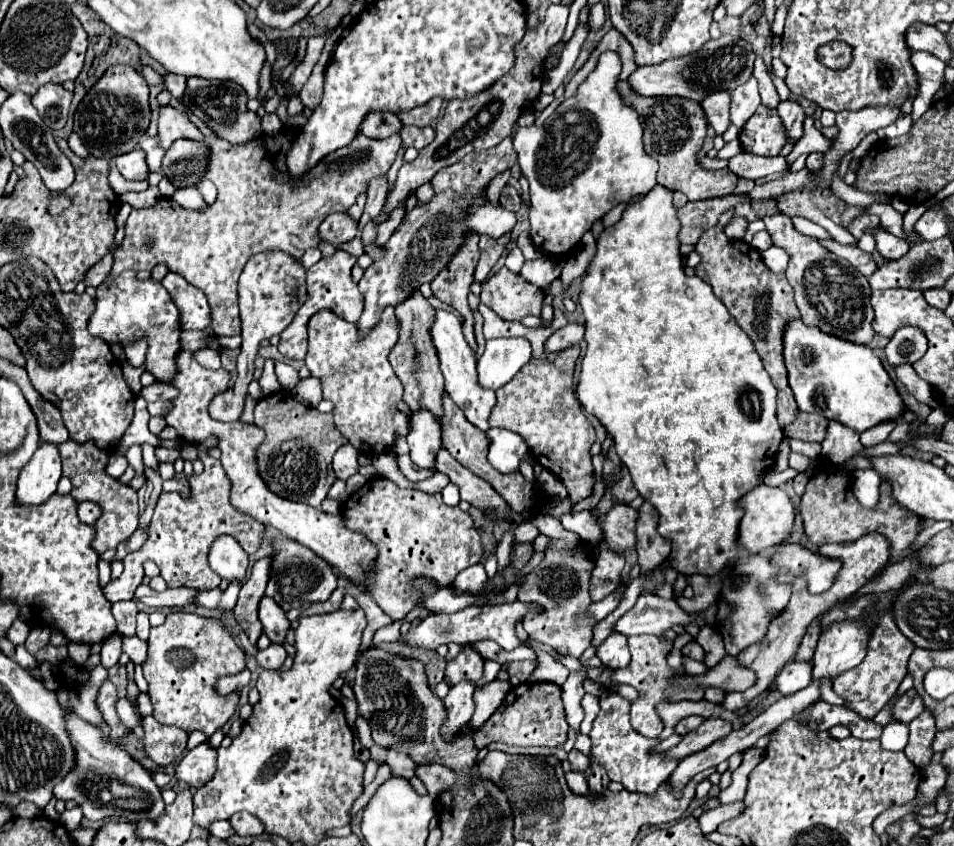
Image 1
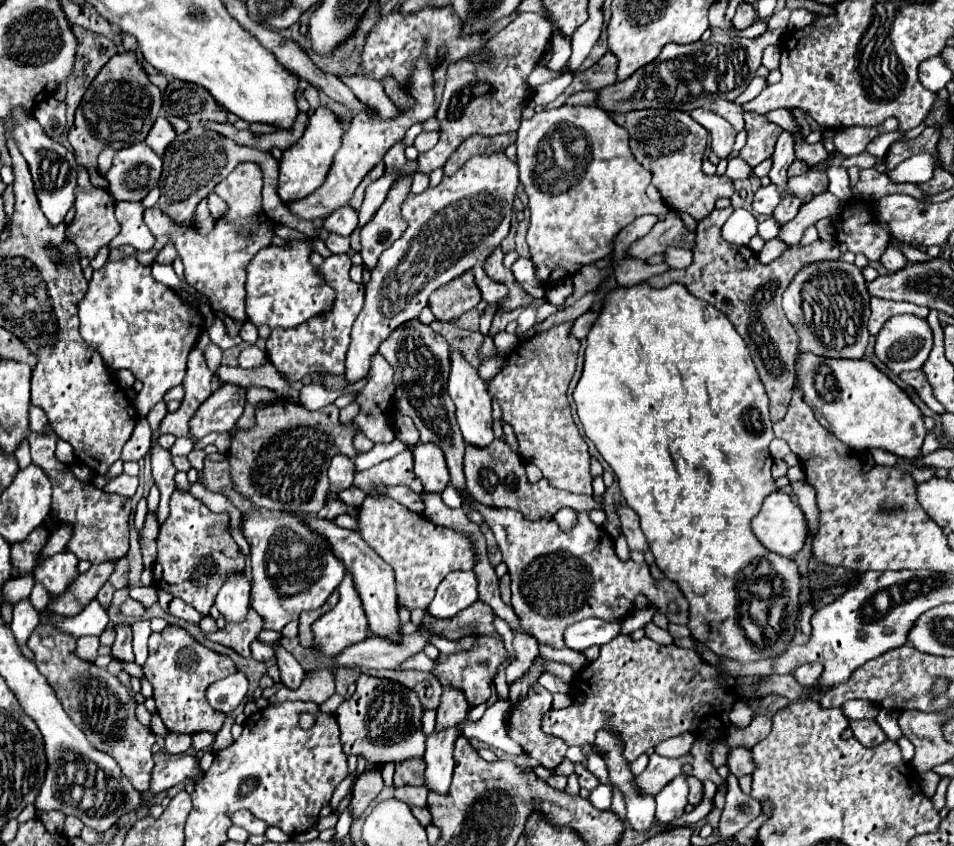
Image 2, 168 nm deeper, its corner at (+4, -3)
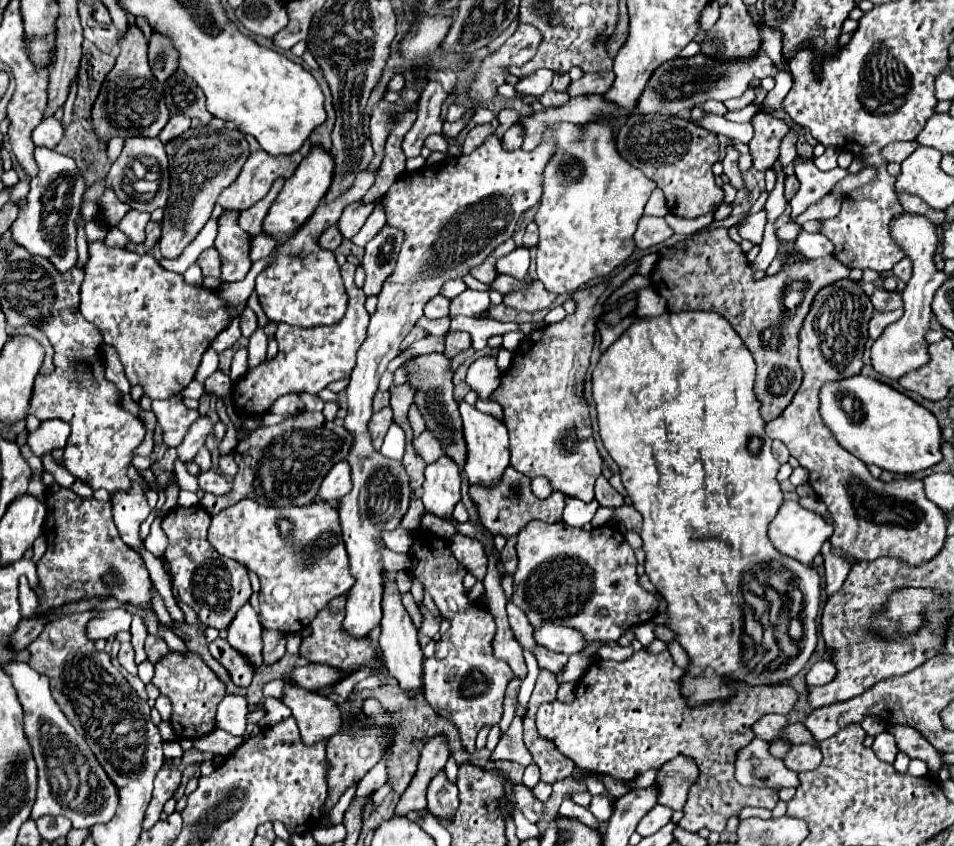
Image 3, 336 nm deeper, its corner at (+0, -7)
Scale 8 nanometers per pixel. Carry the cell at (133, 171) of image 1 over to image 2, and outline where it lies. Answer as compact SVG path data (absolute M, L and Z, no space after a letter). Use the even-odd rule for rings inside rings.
M142 142L132 148L116 152L110 172L106 174L110 182L110 194L116 202L120 200L142 200L150 188L158 184L162 172L162 160ZM140 166L148 170L142 174Z

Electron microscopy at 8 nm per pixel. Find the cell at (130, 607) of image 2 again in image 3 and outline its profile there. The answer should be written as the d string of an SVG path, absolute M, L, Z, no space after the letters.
M116 608L116 610L108 610L108 612L100 612L98 616L94 616L88 626L86 626L86 636L96 642L98 638L110 638L116 636L122 630L130 630L130 622L132 622L132 614L126 608Z

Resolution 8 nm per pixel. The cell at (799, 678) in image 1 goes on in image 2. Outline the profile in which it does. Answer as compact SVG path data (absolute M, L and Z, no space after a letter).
M804 664L804 666L800 666L800 668L794 670L796 682L800 686L806 686L806 688L810 688L812 684L816 684L818 676L820 676L820 664Z

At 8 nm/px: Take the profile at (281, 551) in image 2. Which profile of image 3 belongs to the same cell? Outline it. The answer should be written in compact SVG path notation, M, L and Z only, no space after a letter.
M240 500L236 506L230 506L222 510L218 516L212 516L208 540L218 554L240 562L260 578L262 626L278 630L282 634L302 632L332 598L346 594L354 584L354 578L348 568L348 554L344 548L338 510L334 502L314 500L306 506L266 508L260 506L256 500Z

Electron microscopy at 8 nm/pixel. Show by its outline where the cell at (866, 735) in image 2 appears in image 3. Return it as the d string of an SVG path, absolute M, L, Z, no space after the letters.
M882 732L876 736L874 744L872 744L872 750L876 752L876 756L888 764L892 764L896 760L896 754L898 754L898 746L896 746L896 740L890 732Z

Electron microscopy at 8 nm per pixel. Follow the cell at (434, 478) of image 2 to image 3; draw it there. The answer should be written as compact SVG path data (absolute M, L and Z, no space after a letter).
M442 456L438 462L426 466L426 480L422 486L422 504L434 516L452 518L454 506L460 502L460 470L452 458Z

